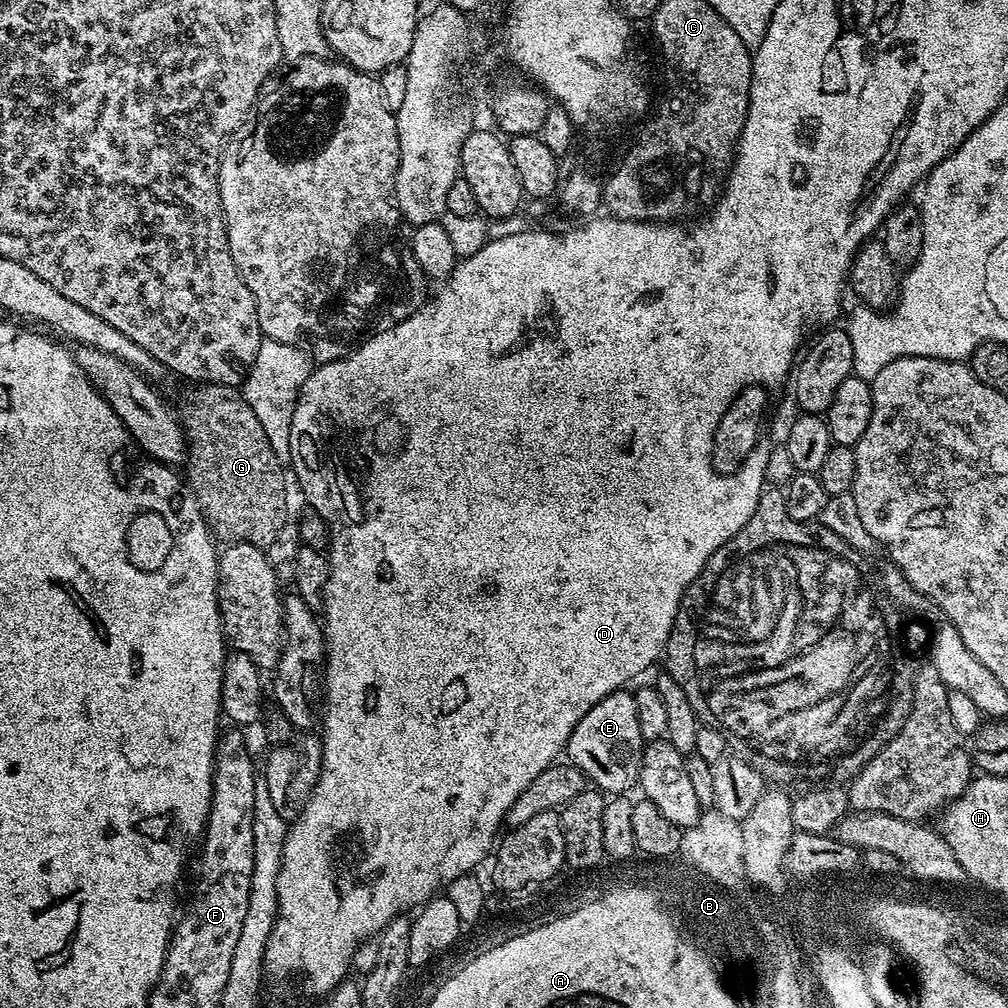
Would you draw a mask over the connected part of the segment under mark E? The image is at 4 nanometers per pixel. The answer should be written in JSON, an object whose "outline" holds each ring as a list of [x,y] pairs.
{"outline":[[[621,690],[606,694],[602,702],[586,710],[586,718],[582,718],[582,722],[574,726],[574,734],[570,734],[566,756],[591,783],[592,780],[596,783],[593,785],[599,791],[624,794],[629,791],[627,788],[637,787],[645,743],[642,730],[638,730],[638,713],[634,710],[632,692]]]}

